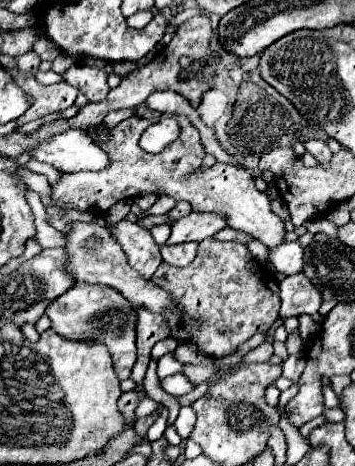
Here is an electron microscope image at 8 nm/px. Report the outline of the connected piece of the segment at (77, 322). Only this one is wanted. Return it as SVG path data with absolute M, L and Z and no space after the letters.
M75 283L61 297L53 299L45 309L45 315L53 323L53 331L69 339L95 339L109 347L117 377L127 379L137 361L136 333L137 314L133 303L129 303L119 291L107 285Z

